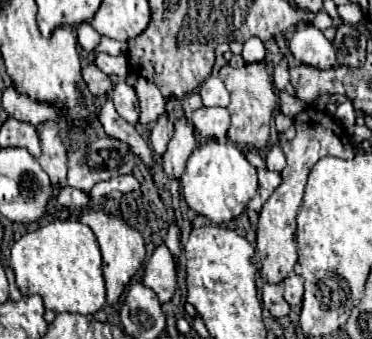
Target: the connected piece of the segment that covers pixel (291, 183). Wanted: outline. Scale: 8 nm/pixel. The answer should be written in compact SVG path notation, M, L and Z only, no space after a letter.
M309 107L294 117L294 125L296 125L296 137L292 141L282 143L282 151L288 161L282 171L282 185L264 203L264 207L260 211L258 231L256 231L258 251L260 251L260 259L262 259L260 275L266 283L272 283L272 285L284 281L294 271L294 265L298 259L298 255L296 255L296 215L302 207L304 185L306 185L310 169L316 165L318 159L322 159L326 155L340 157L340 159L354 157L354 145L352 145L350 137L343 126L340 127L340 124L334 121L334 118L327 112Z

